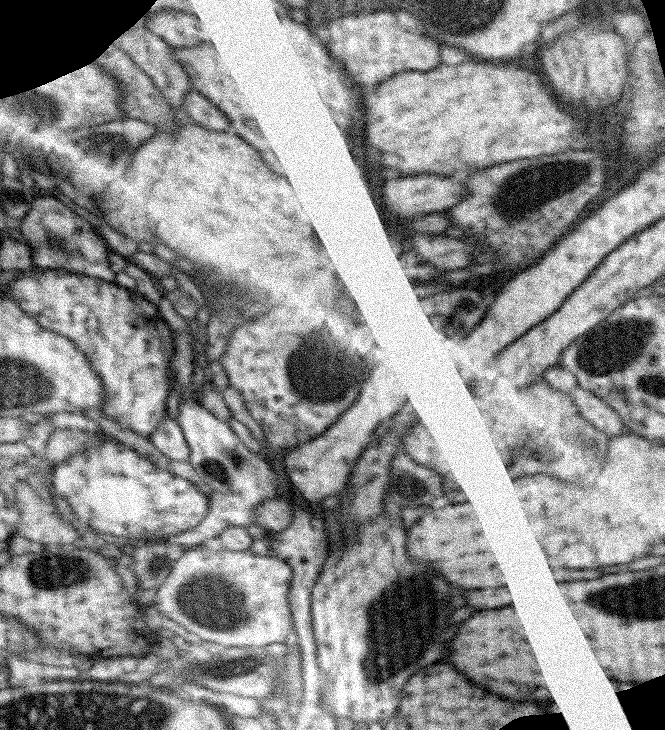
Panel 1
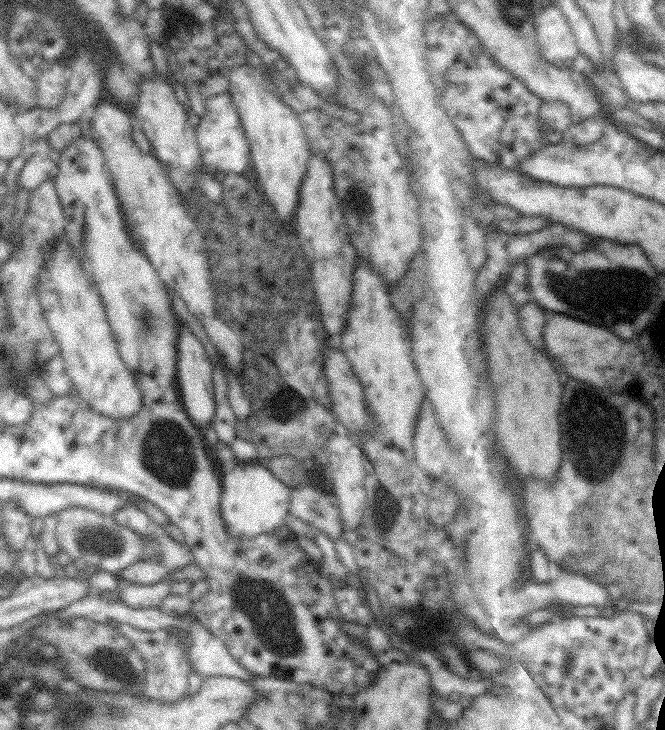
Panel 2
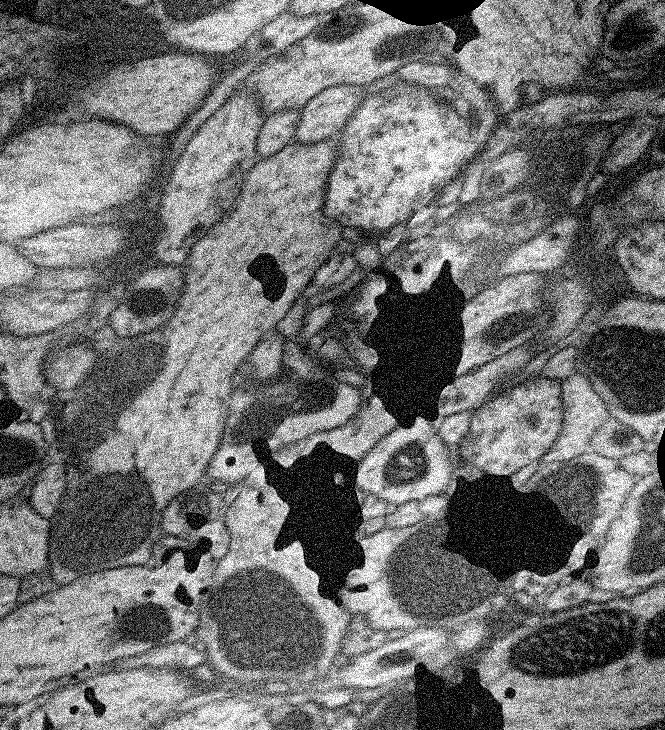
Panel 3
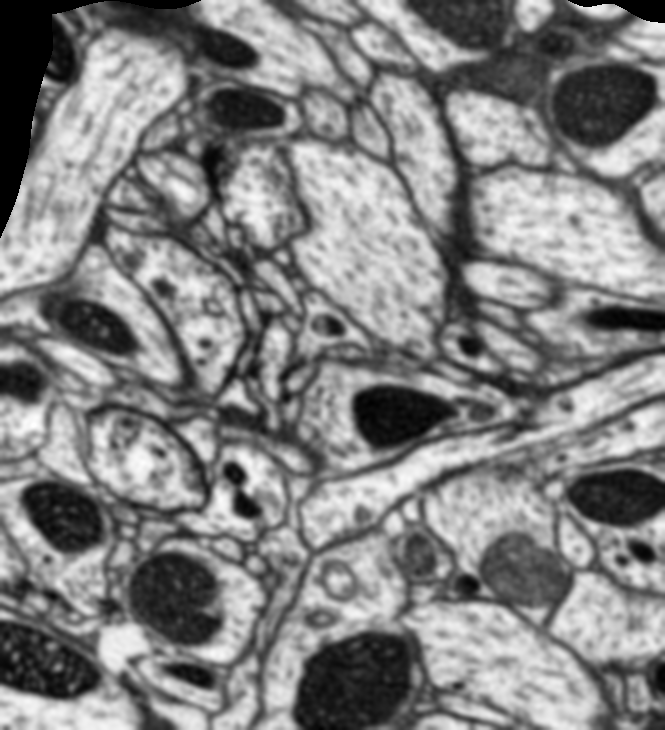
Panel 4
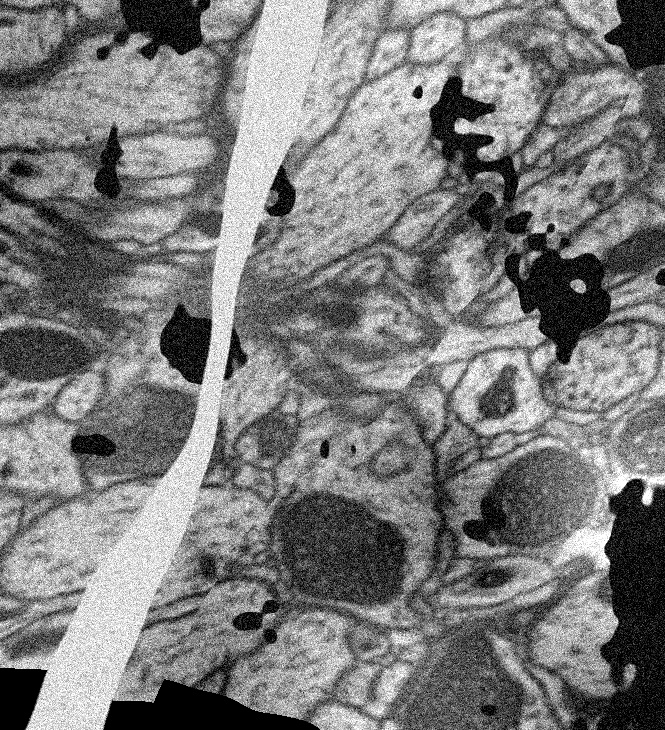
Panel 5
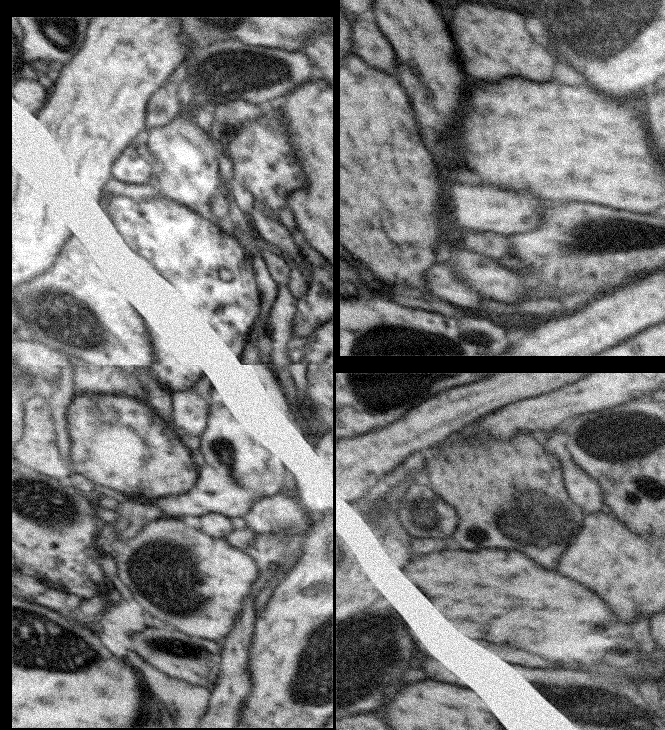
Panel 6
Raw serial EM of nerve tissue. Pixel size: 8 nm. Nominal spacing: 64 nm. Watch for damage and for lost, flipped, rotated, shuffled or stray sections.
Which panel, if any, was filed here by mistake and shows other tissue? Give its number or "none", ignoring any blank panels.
2

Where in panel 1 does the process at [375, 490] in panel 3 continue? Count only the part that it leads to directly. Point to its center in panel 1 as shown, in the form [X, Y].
[241, 478]

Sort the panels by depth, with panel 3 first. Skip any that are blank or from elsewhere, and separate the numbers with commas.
3, 5, 4, 6, 1

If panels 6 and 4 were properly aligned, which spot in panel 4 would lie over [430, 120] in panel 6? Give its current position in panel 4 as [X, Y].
[422, 198]

